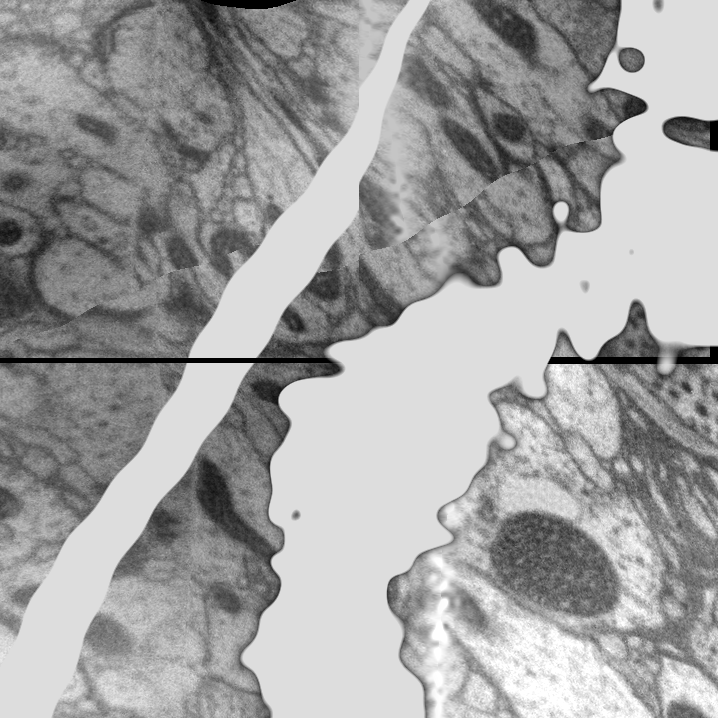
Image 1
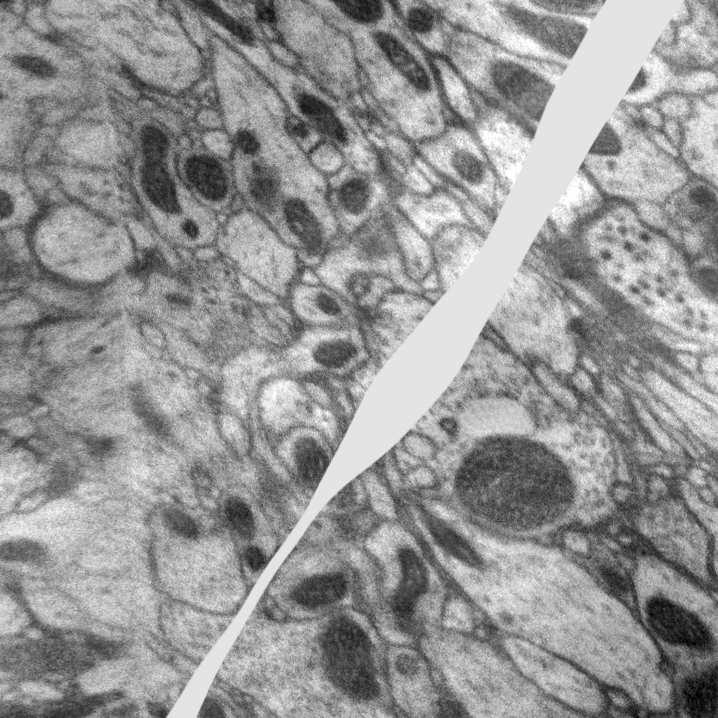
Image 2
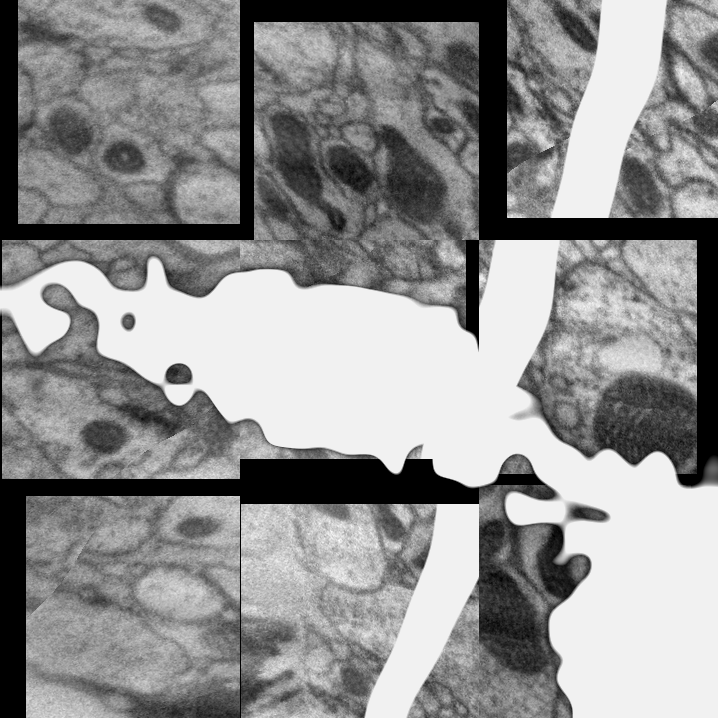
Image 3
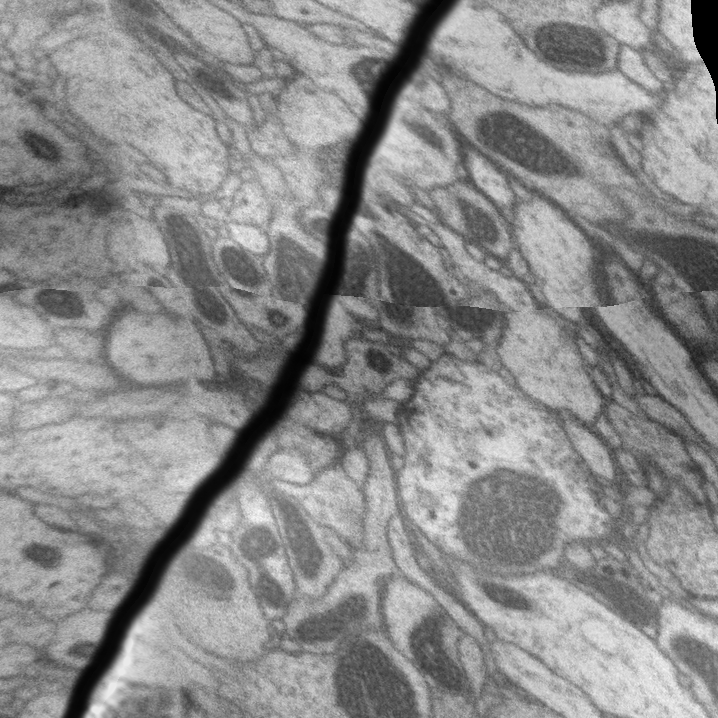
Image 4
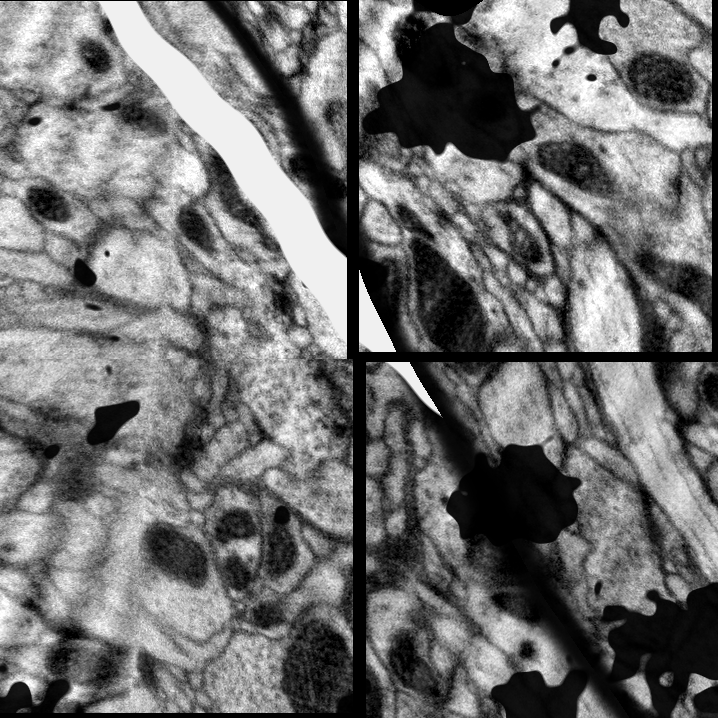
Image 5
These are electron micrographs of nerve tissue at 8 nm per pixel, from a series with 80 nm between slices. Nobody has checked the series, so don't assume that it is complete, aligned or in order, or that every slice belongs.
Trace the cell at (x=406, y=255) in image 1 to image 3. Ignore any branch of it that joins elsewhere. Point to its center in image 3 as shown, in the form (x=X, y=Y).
(x=423, y=177)

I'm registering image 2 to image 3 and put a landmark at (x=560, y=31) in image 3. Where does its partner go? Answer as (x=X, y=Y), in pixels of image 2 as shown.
(x=398, y=75)

